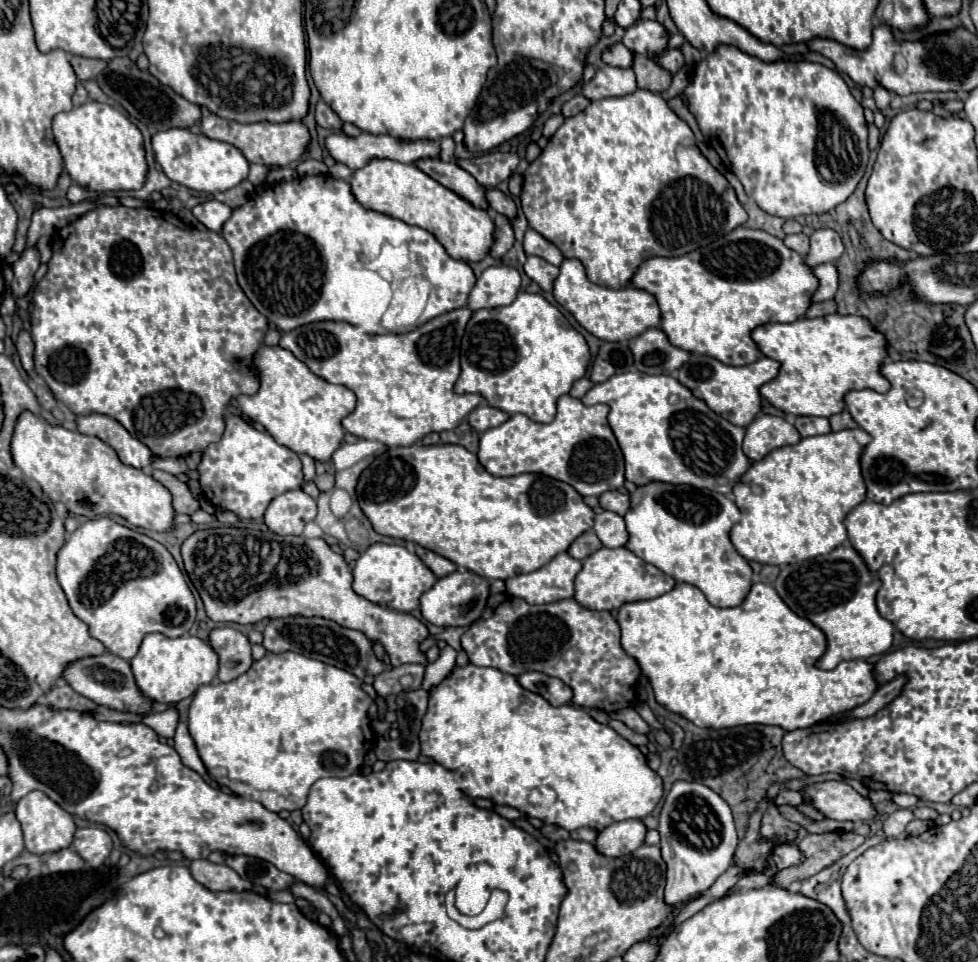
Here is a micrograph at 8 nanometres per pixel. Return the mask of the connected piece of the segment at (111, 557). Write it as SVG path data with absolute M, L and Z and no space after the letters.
M98 516L78 526L64 542L56 558L56 574L70 608L74 614L88 624L90 636L100 640L112 654L132 660L146 634L160 632L170 638L188 634L196 620L196 600L180 572L172 554L156 540L134 532L108 516Z

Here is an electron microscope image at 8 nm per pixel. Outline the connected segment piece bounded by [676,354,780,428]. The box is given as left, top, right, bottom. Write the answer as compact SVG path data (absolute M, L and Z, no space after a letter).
M692 354L690 362L684 364L676 372L676 378L684 386L688 386L694 392L694 396L702 398L718 416L726 418L728 422L736 426L746 428L748 424L752 424L756 414L762 410L760 388L766 382L772 382L778 376L778 372L780 372L780 362L770 360L766 356L762 356L760 360L748 366L728 366L716 358L710 358L704 354Z

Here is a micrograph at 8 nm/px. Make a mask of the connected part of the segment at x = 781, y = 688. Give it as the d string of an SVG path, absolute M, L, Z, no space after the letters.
M756 582L750 590L750 594L746 596L744 604L736 606L736 608L716 608L712 606L704 594L692 586L692 584L676 584L676 588L672 592L666 592L664 596L660 598L654 598L654 600L642 600L642 602L630 602L630 604L624 604L618 612L618 624L622 628L622 648L634 656L644 672L644 676L650 680L652 688L654 688L654 694L656 694L656 700L668 708L670 712L676 712L680 716L684 716L686 720L694 722L696 726L706 726L706 728L728 728L728 726L746 726L746 724L766 724L766 726L784 726L786 732L792 732L792 730L800 730L800 728L810 728L814 726L816 722L820 720L826 720L828 716L832 714L838 714L838 712L844 712L844 710L852 710L864 702L868 702L872 698L872 694L876 694L876 690L880 688L880 684L876 682L876 676L874 676L874 664L866 662L866 660L848 660L848 662L840 662L834 670L820 670L816 666L816 662L824 656L826 652L826 636L824 632L808 622L806 618L800 618L798 614L794 614L786 604L784 600L776 594L776 590L770 586L770 584L762 584L762 582Z

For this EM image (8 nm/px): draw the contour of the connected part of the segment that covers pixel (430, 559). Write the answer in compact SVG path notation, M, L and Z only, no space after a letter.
M416 546L416 554L420 556L420 560L422 560L438 578L448 576L448 574L452 574L452 572L458 570L458 566L456 566L454 562L450 562L450 560L444 558L444 556L438 556L438 554L432 552L432 550L426 550L424 546Z

